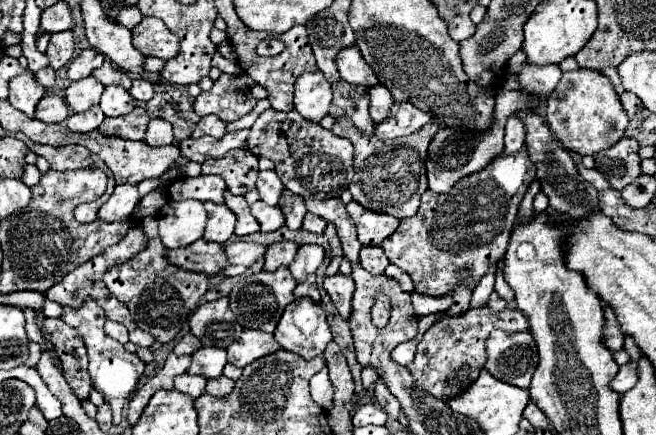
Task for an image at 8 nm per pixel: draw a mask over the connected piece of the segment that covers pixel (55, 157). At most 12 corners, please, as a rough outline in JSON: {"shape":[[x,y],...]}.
{"shape":[[25,144],[51,164],[51,170],[105,170],[105,162],[83,146]]}

